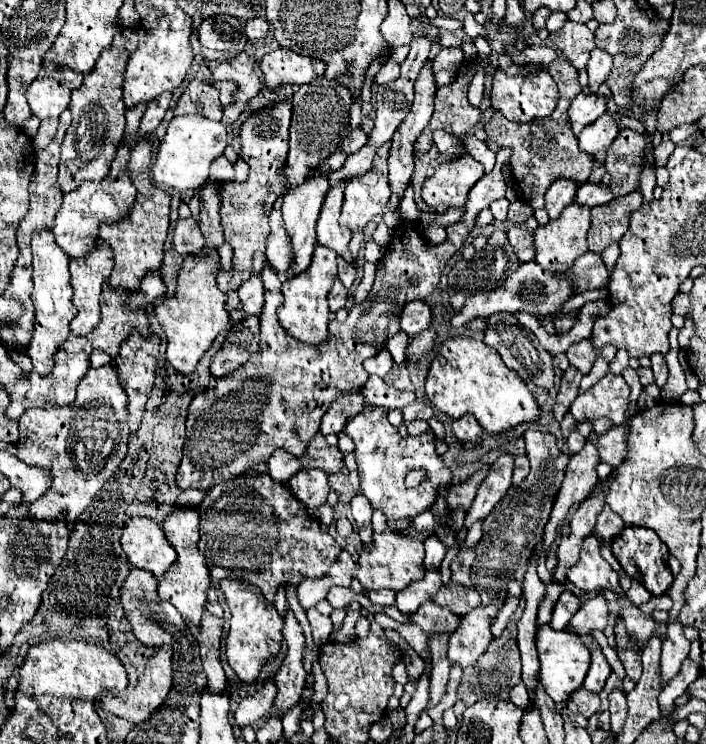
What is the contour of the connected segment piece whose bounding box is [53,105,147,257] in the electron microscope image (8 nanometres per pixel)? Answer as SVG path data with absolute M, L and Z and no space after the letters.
M137 105L137 109L127 109L127 127L125 127L125 135L123 141L117 149L117 155L109 167L109 177L105 177L105 181L99 183L83 183L79 185L73 193L65 193L63 195L63 205L55 215L55 223L53 223L53 233L57 239L57 245L69 255L69 257L85 257L93 251L93 245L97 243L97 233L99 233L99 223L115 223L121 221L127 213L129 207L135 201L135 185L129 179L129 169L127 169L127 161L129 161L129 153L131 147L137 139L137 125L145 113L147 105Z

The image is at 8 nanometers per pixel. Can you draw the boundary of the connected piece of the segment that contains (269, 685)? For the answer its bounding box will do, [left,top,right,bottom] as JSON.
[233,679,277,727]

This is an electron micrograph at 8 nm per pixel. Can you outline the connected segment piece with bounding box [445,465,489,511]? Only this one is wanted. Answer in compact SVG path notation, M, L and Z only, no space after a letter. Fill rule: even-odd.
M483 465L471 479L459 483L459 485L449 485L447 487L447 495L445 501L449 505L449 509L453 511L455 507L463 507L469 509L469 505L473 503L473 495L475 495L475 485L481 485L483 477L489 473L489 465Z

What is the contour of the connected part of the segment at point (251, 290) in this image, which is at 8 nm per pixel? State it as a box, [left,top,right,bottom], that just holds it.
[239,273,263,315]

